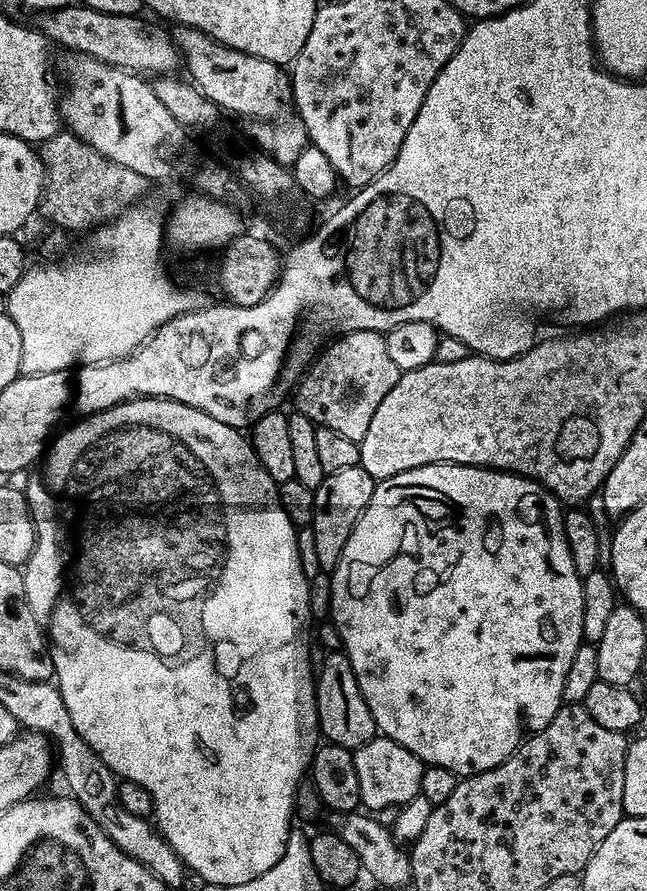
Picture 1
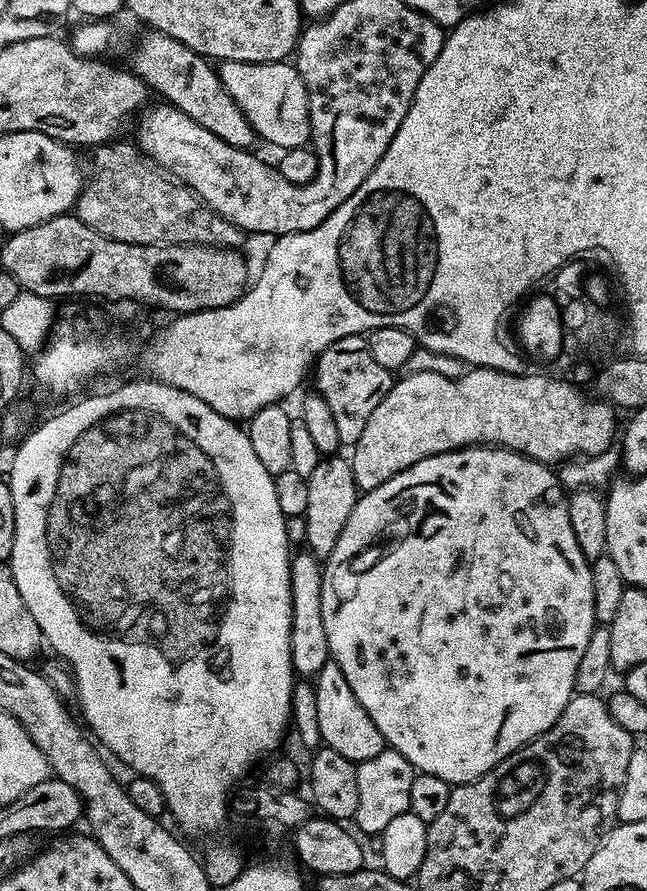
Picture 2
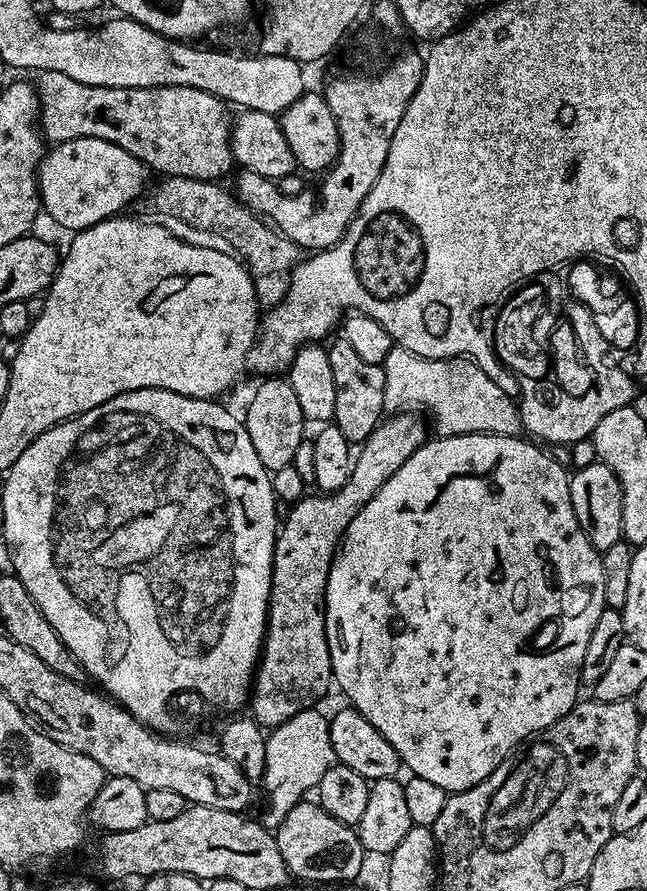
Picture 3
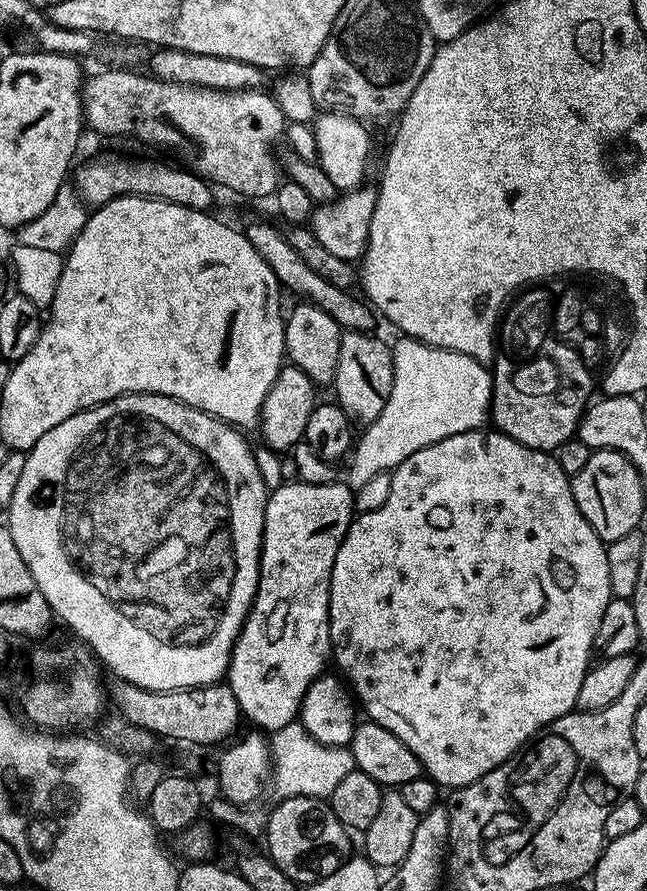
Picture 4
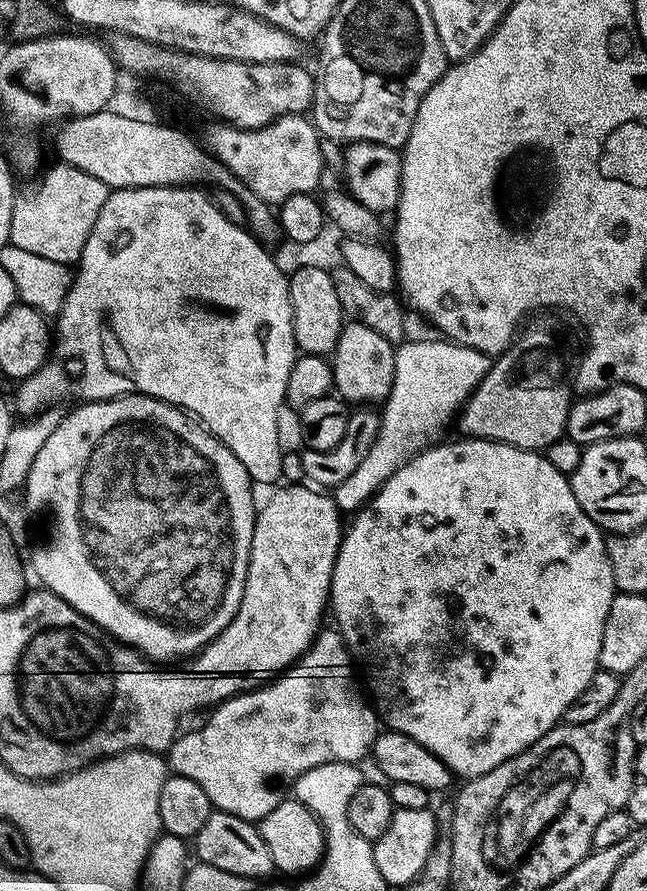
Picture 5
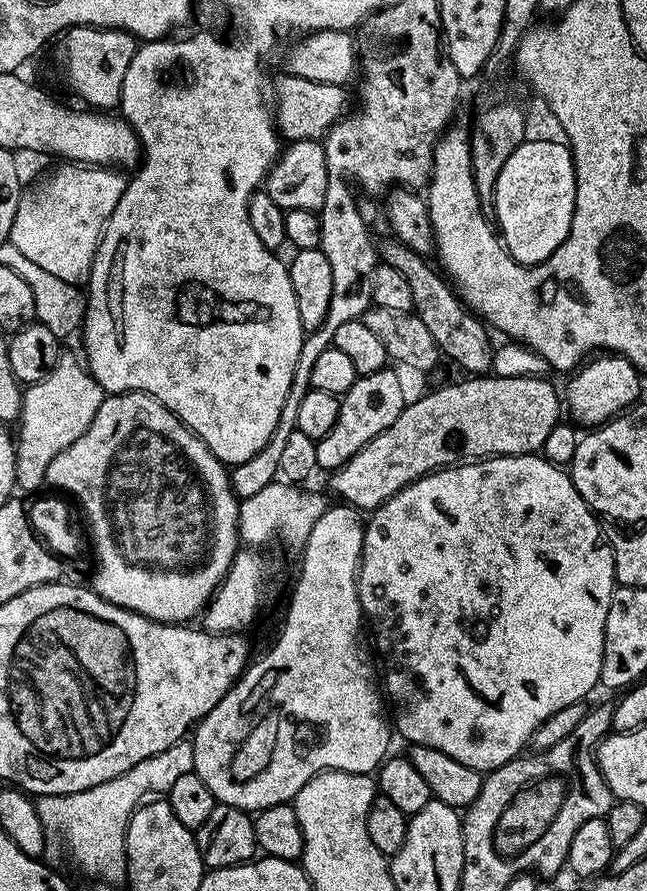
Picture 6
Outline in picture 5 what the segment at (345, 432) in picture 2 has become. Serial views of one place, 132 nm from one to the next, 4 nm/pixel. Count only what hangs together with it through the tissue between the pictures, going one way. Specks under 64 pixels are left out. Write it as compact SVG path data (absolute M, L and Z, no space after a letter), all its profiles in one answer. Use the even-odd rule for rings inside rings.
M355 322L345 323L331 357L332 382L341 400L352 406L376 406L391 394L395 376L395 352L393 341L370 330L370 326Z

